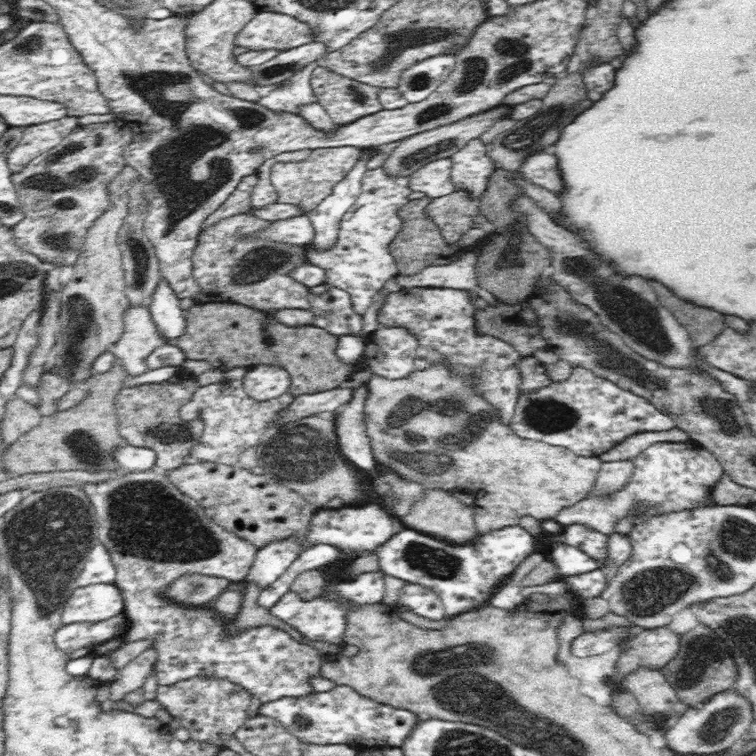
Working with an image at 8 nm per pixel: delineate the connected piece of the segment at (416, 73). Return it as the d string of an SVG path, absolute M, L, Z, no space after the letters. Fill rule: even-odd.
M452 52L416 62L400 74L402 78L398 80L398 90L408 100L408 104L422 102L430 98L438 90L438 86L446 82L446 78L450 78L454 68L456 68L456 54Z

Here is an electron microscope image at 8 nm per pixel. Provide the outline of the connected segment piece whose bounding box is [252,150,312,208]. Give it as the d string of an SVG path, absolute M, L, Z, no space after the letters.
M298 150L298 152L284 152L284 154L278 154L270 160L266 160L260 168L258 168L258 186L254 188L254 194L252 194L252 206L254 208L264 208L268 204L274 204L278 202L278 194L276 194L276 188L270 180L272 176L272 166L276 162L302 162L310 156L312 150Z

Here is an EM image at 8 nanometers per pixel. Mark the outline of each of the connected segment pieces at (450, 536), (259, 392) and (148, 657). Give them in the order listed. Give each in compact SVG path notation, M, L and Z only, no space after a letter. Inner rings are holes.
M428 490L428 492L424 492L424 496L416 498L410 506L410 512L404 514L400 520L406 526L410 526L412 530L434 536L438 540L446 540L450 544L466 544L466 542L476 540L476 536L480 536L480 530L472 522L472 512L458 498L454 498L450 490Z
M260 364L246 368L242 384L250 398L258 402L266 402L282 394L288 394L292 380L290 380L290 372L284 370L284 366Z
M154 648L144 650L138 658L128 662L110 682L110 700L112 702L126 702L126 694L142 688L146 676L156 668L158 662L158 652Z

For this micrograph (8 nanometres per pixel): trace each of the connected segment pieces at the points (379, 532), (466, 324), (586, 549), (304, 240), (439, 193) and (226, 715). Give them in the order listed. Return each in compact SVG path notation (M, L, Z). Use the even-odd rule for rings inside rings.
M372 500L364 506L344 506L340 510L320 508L320 512L316 512L312 518L310 534L308 534L304 544L298 544L294 538L286 538L286 540L272 542L272 544L258 550L254 568L250 570L246 584L254 584L260 590L266 590L272 582L276 582L290 568L290 564L296 558L300 558L300 554L308 546L316 546L316 544L336 546L338 560L330 562L330 566L326 566L326 570L322 570L322 574L326 574L326 578L324 578L326 584L324 584L324 592L320 594L320 598L304 600L302 594L288 592L286 596L280 598L280 602L274 608L270 608L270 612L276 618L290 624L292 628L296 628L296 632L304 638L306 646L318 646L318 642L330 642L330 644L342 646L344 644L342 638L344 638L344 630L346 630L346 622L348 622L346 620L346 604L348 602L376 604L376 602L382 602L384 592L386 592L382 570L364 572L364 574L350 574L350 570L354 570L354 562L358 562L358 558L366 558L368 554L376 554L378 546L382 546L394 534L396 532L394 532L392 514L388 514L388 510L378 500Z
M400 288L398 292L384 296L378 320L380 326L408 328L410 334L418 338L418 354L414 360L416 370L446 364L452 370L452 376L472 378L470 388L474 388L474 394L482 396L492 408L496 408L500 424L506 424L508 428L512 426L522 382L518 364L524 362L524 356L494 336L478 334L478 302L474 302L474 294L466 294L464 290Z
M578 524L564 526L564 532L554 536L554 538L550 538L550 540L548 540L550 550L552 550L554 544L566 544L566 546L572 546L572 548L578 546L578 550L582 550L584 554L594 558L594 562L600 568L606 562L604 558L608 556L606 554L606 540L608 540L608 536L598 532L598 530L592 530L588 526L578 526ZM550 540L552 540L552 544L550 544Z
M292 216L284 220L272 220L258 236L278 240L290 246L308 246L314 242L314 226L308 216Z
M440 158L434 160L426 166L422 166L420 170L416 170L410 176L410 190L412 192L422 192L424 198L442 198L446 194L456 192L454 184L450 180L450 168L452 168L452 160L450 158Z
M198 674L172 686L158 686L156 700L166 708L172 718L180 720L180 726L190 732L190 738L194 742L208 742L212 746L226 748L222 736L234 736L244 726L244 722L248 720L246 710L250 708L252 694L242 684L228 678Z

